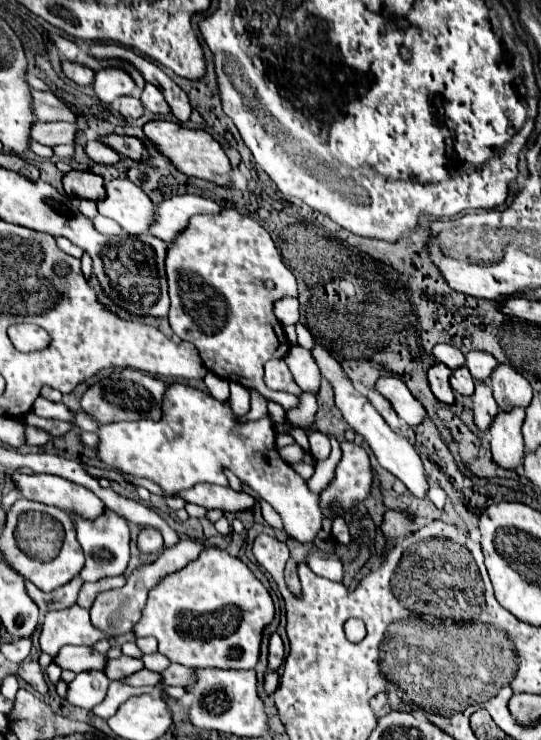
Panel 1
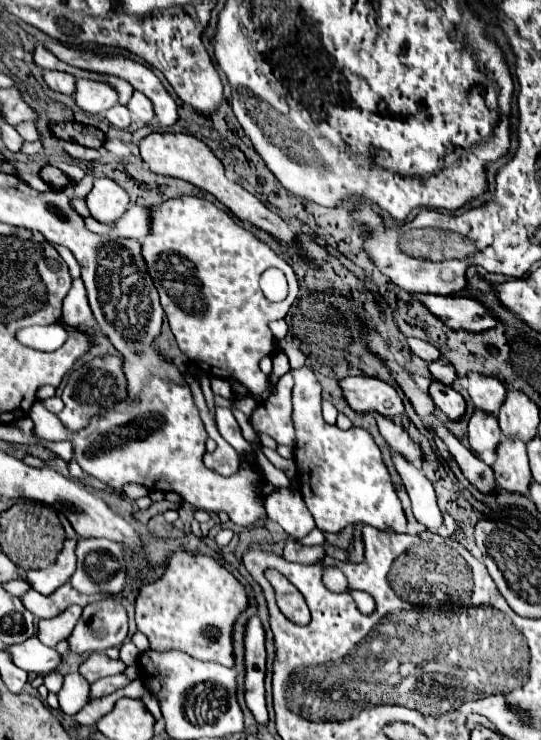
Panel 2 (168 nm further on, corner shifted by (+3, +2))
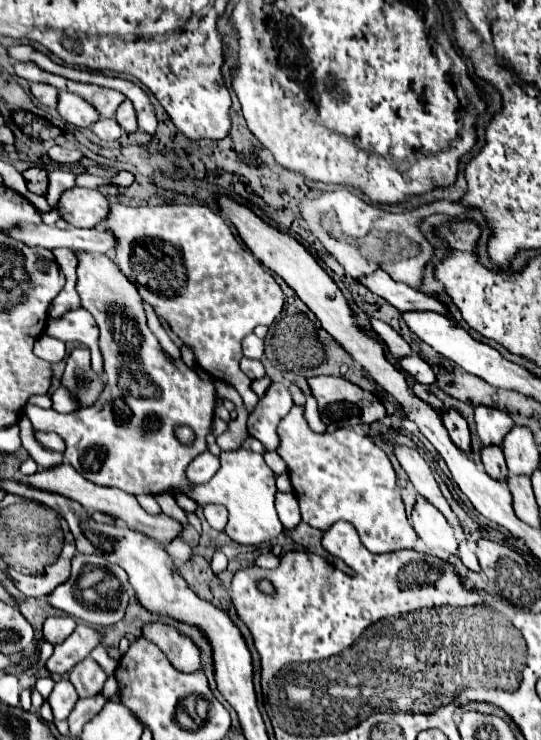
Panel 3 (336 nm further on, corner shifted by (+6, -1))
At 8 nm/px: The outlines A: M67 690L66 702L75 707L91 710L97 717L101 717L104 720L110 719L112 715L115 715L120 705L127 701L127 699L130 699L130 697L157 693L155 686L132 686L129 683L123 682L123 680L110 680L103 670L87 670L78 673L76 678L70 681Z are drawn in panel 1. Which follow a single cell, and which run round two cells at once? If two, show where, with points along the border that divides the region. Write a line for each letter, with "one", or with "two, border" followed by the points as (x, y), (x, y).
A: two, border (111, 680), (105, 696), (91, 710)

